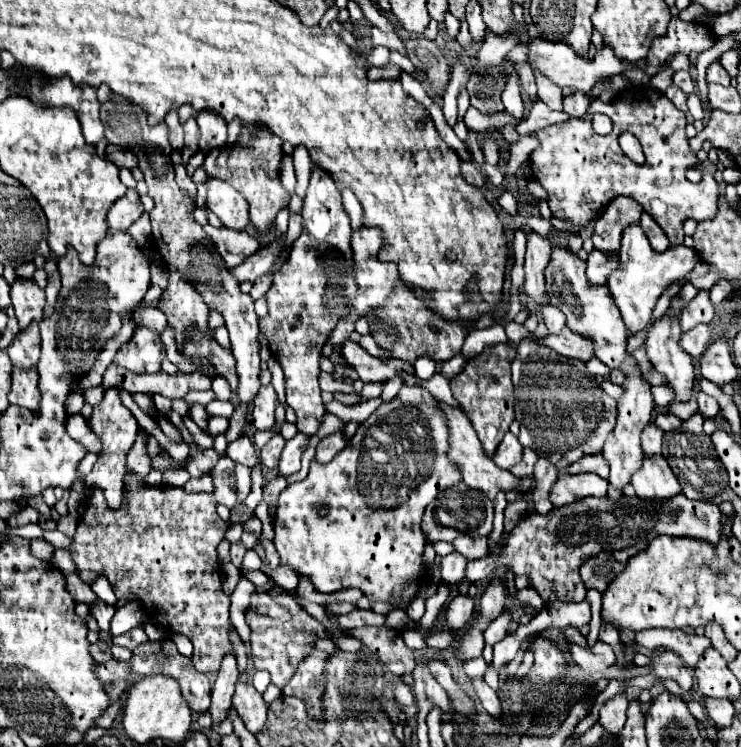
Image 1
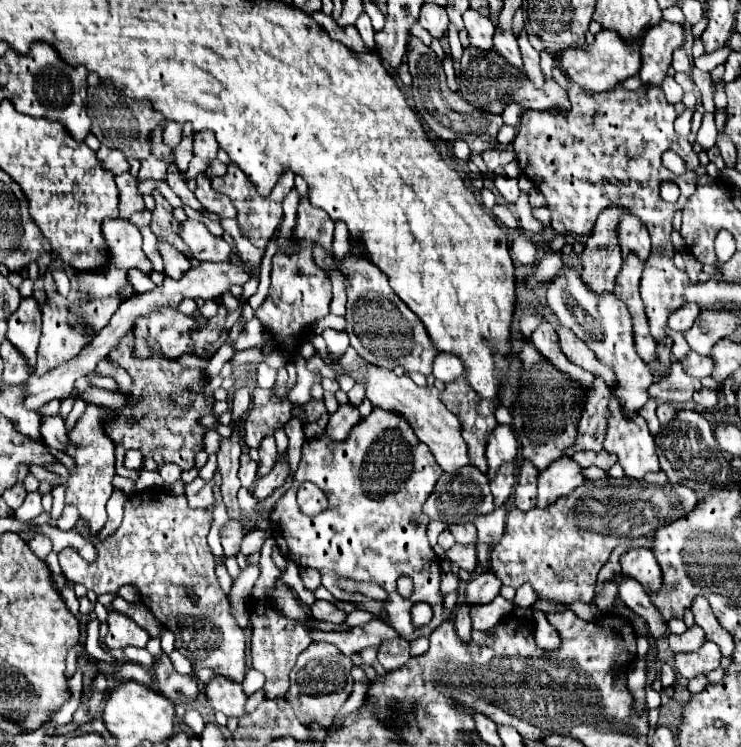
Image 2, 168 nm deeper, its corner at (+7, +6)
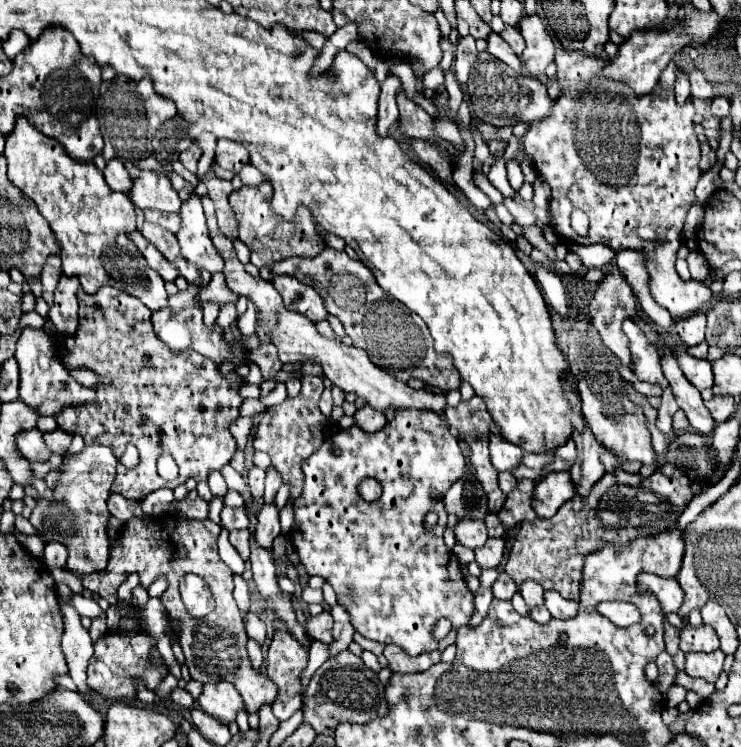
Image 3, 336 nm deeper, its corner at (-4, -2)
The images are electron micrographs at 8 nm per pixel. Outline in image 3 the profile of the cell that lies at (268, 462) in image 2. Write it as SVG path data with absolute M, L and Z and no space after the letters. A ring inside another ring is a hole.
M268 467L268 471L266 471L268 475L266 475L266 491L264 491L264 501L266 503L270 503L274 497L276 497L276 491L280 489L280 485L282 485L282 477L280 477L280 473L276 473L276 469L272 469L272 467Z

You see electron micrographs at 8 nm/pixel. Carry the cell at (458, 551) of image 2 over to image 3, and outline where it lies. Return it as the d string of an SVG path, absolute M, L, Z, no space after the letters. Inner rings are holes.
M488 539L484 547L474 549L474 555L476 555L476 563L480 565L482 571L496 569L504 555L504 539Z

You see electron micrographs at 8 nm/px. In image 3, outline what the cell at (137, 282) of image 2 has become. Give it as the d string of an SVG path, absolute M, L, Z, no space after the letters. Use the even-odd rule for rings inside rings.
M26 117L16 119L12 133L8 133L6 137L4 155L8 159L8 179L38 205L38 211L56 233L64 275L76 275L80 281L88 281L80 283L86 293L96 293L100 285L112 285L138 297L152 311L166 305L168 293L164 289L162 277L146 265L142 253L128 239L128 233L136 229L136 209L130 197L126 193L112 193L104 181L102 171L92 161L72 161L72 157L68 157L64 149L60 149L60 143L54 137L42 135L34 125L28 123Z

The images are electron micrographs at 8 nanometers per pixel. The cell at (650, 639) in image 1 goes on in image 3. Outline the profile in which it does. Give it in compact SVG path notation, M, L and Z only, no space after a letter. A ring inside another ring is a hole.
M686 625L680 633L680 649L684 653L710 653L718 649L718 635L710 625L690 627Z

